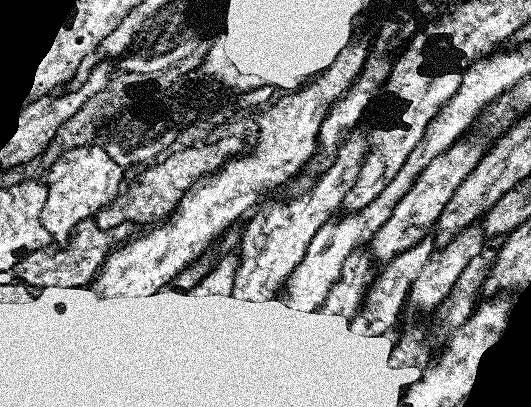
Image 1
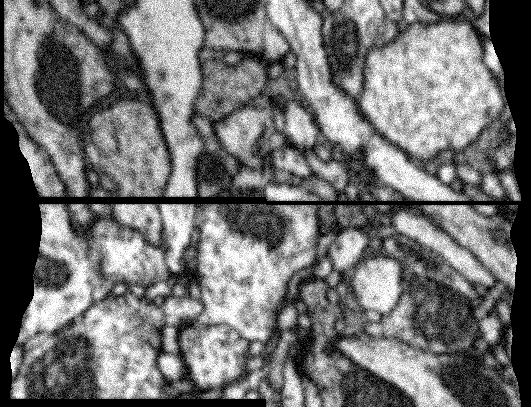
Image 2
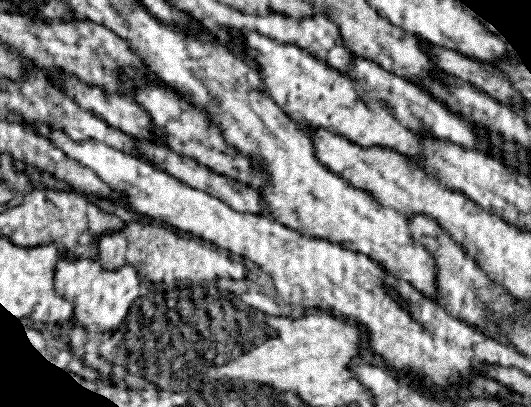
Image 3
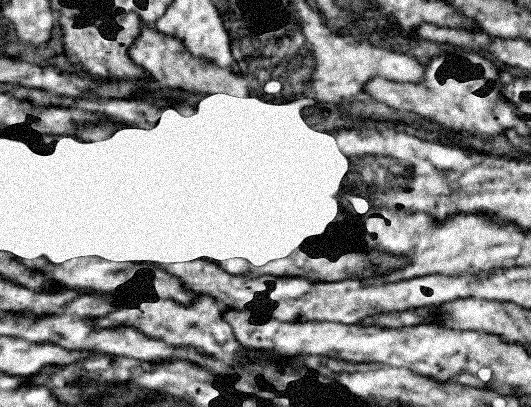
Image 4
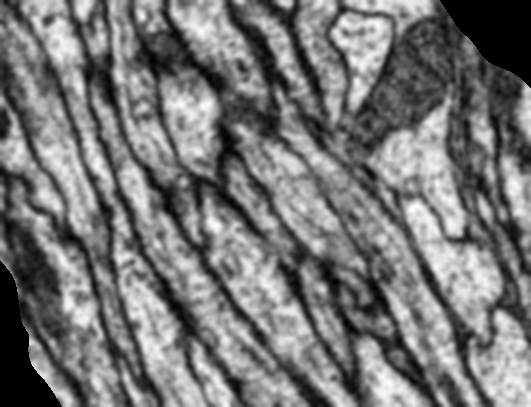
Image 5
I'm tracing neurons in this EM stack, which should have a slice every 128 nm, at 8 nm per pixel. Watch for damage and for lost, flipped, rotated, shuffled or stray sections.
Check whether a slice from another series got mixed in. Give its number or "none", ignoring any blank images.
2

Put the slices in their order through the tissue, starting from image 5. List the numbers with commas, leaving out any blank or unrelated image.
5, 4, 3, 1

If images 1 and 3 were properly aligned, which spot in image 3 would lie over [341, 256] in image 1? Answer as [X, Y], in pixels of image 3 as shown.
[329, 135]

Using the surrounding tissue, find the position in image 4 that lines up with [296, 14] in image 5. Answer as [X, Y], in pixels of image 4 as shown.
[138, 62]

